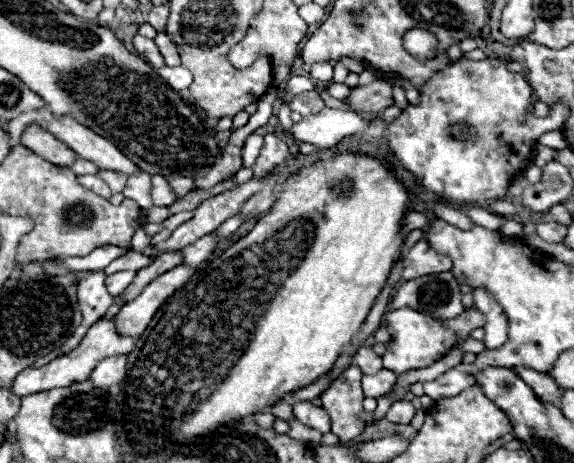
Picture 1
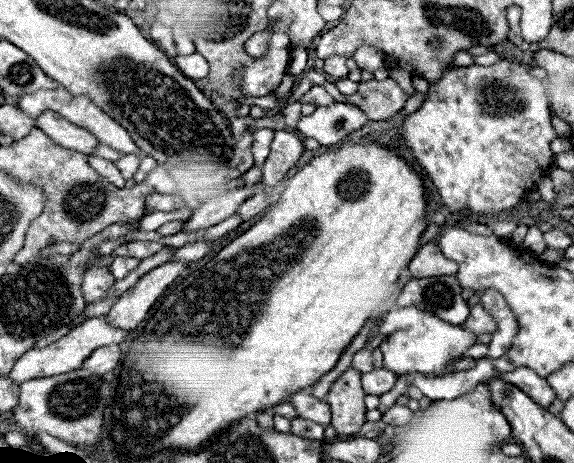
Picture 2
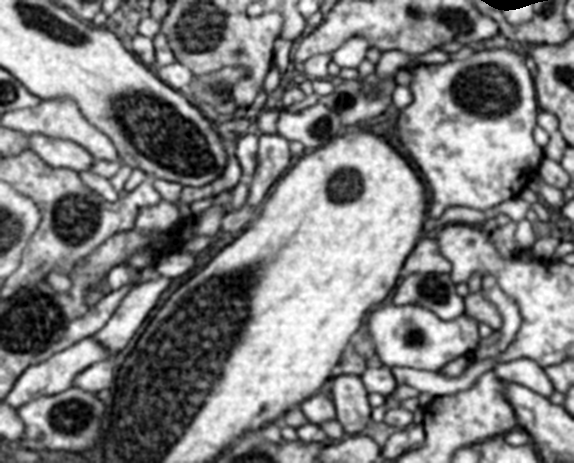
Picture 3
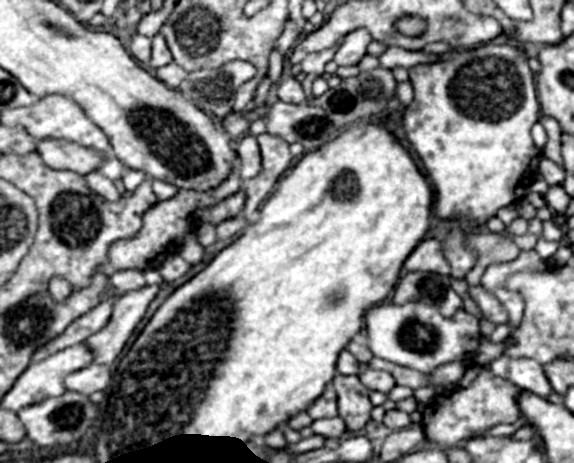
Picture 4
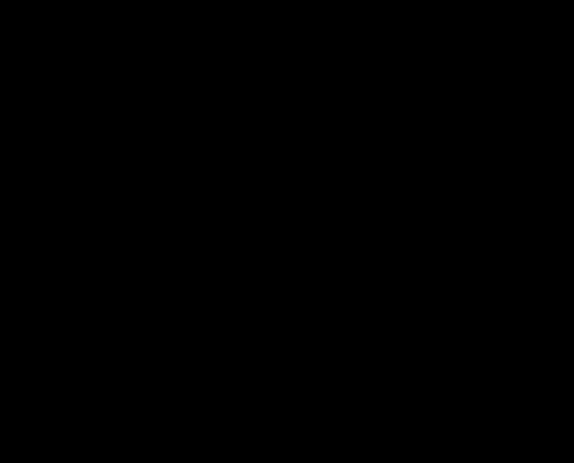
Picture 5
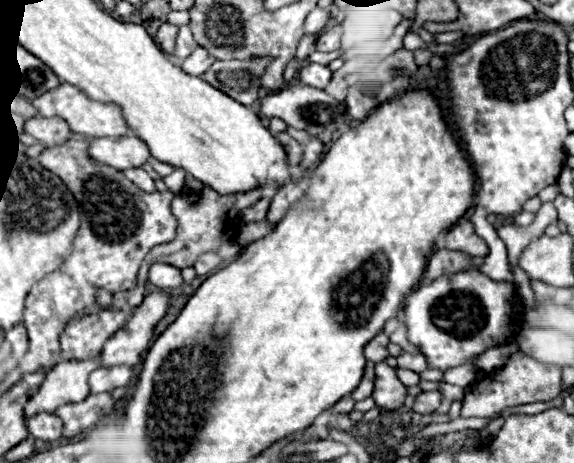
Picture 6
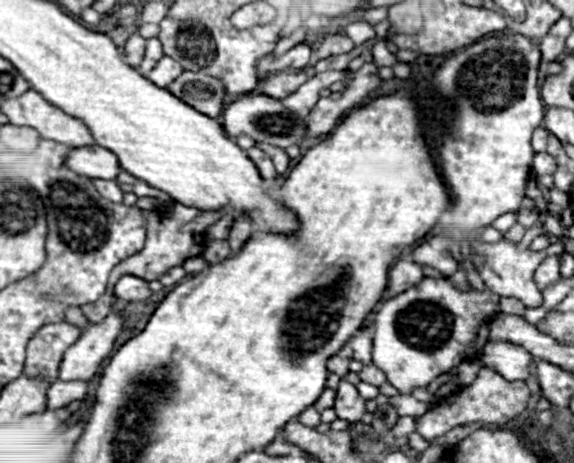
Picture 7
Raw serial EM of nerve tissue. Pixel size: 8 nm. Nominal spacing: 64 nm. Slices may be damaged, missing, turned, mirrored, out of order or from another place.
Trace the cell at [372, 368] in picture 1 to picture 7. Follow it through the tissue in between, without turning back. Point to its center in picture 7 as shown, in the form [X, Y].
[339, 365]

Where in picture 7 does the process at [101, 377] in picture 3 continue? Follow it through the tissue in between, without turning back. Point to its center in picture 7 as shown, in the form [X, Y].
[60, 394]

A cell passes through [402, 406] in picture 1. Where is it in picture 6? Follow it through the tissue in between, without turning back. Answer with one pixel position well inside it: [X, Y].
[426, 403]

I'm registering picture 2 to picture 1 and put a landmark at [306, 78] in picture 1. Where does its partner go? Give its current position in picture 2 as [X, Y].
[322, 75]

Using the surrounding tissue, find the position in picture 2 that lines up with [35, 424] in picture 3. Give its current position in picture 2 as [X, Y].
[33, 406]

